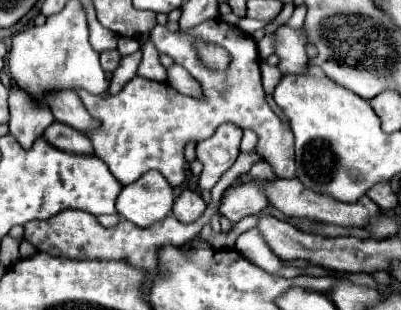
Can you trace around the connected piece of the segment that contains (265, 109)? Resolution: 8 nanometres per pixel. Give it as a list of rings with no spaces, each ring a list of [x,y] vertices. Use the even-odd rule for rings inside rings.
[[[207,20],[187,32],[169,32],[167,26],[157,24],[151,30],[149,38],[157,52],[171,56],[175,64],[181,64],[195,80],[199,80],[205,96],[201,100],[187,98],[173,86],[147,80],[143,76],[135,76],[123,86],[119,94],[107,98],[93,96],[83,88],[75,90],[89,114],[97,120],[97,128],[91,128],[87,132],[87,138],[93,144],[93,152],[109,166],[109,170],[121,184],[135,182],[147,170],[159,170],[173,188],[181,186],[185,182],[185,144],[189,140],[205,140],[223,122],[255,130],[259,134],[257,150],[259,154],[263,154],[263,160],[271,164],[275,174],[279,178],[295,176],[293,136],[289,126],[285,126],[275,116],[265,100],[265,92],[261,88],[257,44],[251,40],[249,34],[223,20]],[[203,40],[209,44],[217,44],[229,52],[231,62],[223,72],[213,72],[201,64],[195,42]]]

